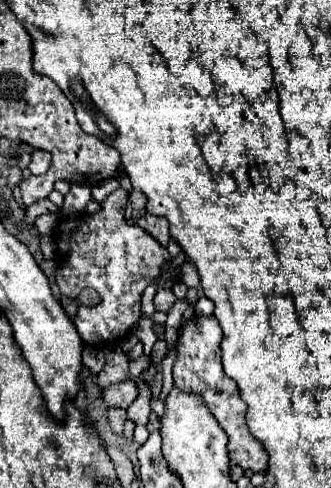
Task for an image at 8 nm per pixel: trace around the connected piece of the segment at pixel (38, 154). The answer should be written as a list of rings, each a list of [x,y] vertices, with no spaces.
[[[33,150],[31,154],[31,162],[29,162],[29,170],[31,174],[45,174],[51,166],[51,154],[45,154],[43,150]]]

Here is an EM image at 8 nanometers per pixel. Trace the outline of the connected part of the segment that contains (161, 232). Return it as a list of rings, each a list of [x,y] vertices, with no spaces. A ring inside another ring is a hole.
[[[145,214],[143,218],[137,218],[135,224],[141,226],[145,232],[149,232],[153,238],[157,238],[157,242],[161,242],[161,246],[167,246],[169,222],[165,218],[153,216],[153,214]]]

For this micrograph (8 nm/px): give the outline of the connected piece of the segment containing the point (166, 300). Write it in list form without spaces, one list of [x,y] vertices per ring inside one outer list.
[[[159,288],[157,294],[155,294],[155,310],[161,310],[161,312],[167,312],[173,304],[175,304],[175,294],[169,290],[169,288]]]

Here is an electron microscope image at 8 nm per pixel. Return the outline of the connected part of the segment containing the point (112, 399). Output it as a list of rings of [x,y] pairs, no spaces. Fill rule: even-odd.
[[[123,380],[123,382],[117,382],[113,386],[109,386],[107,390],[103,390],[103,400],[107,406],[117,406],[117,408],[129,408],[135,398],[139,394],[139,388],[135,384],[135,380]]]

